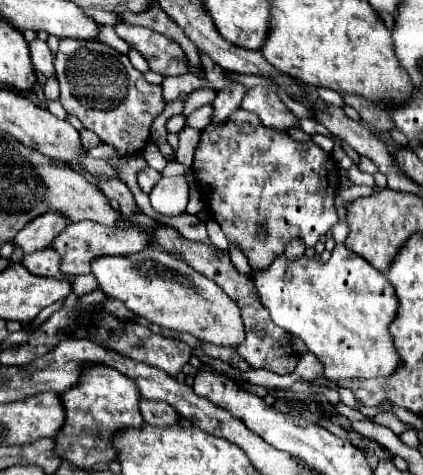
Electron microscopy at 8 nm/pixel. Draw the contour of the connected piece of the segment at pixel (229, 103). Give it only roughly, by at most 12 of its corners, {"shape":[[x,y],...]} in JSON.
{"shape":[[244,86],[216,94],[212,124],[222,126],[240,108]]}

